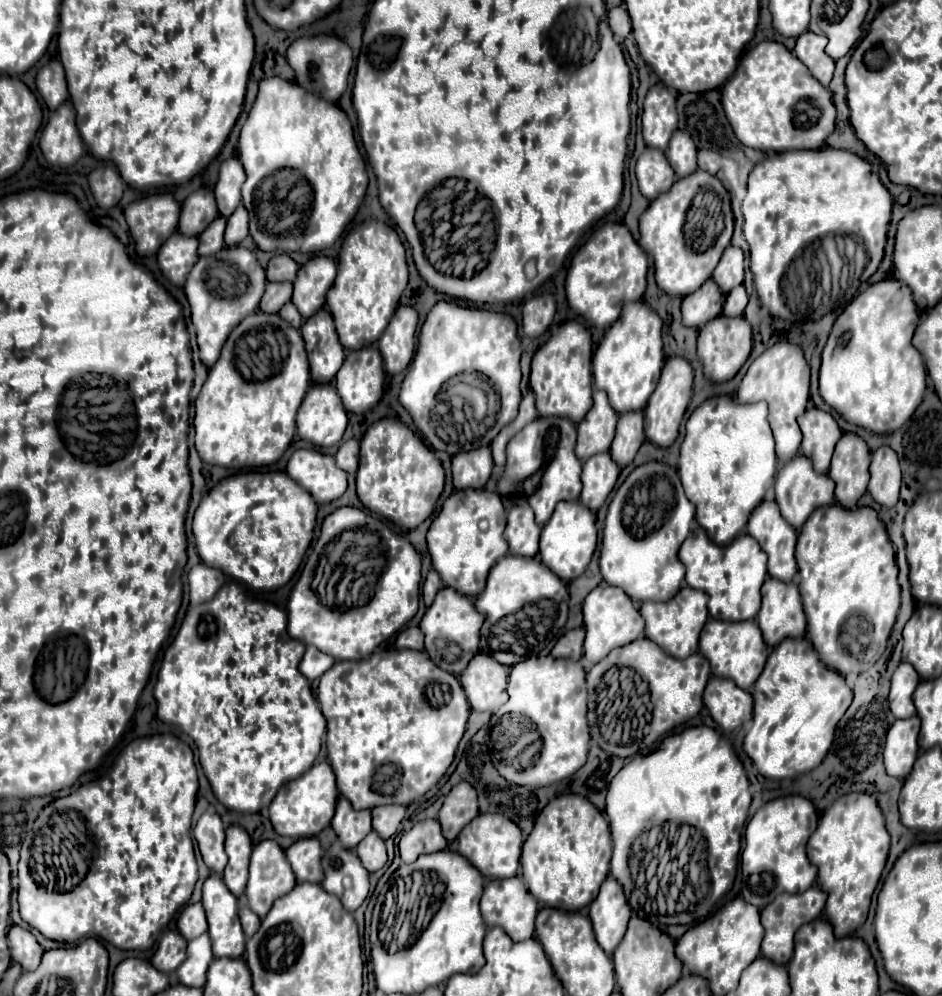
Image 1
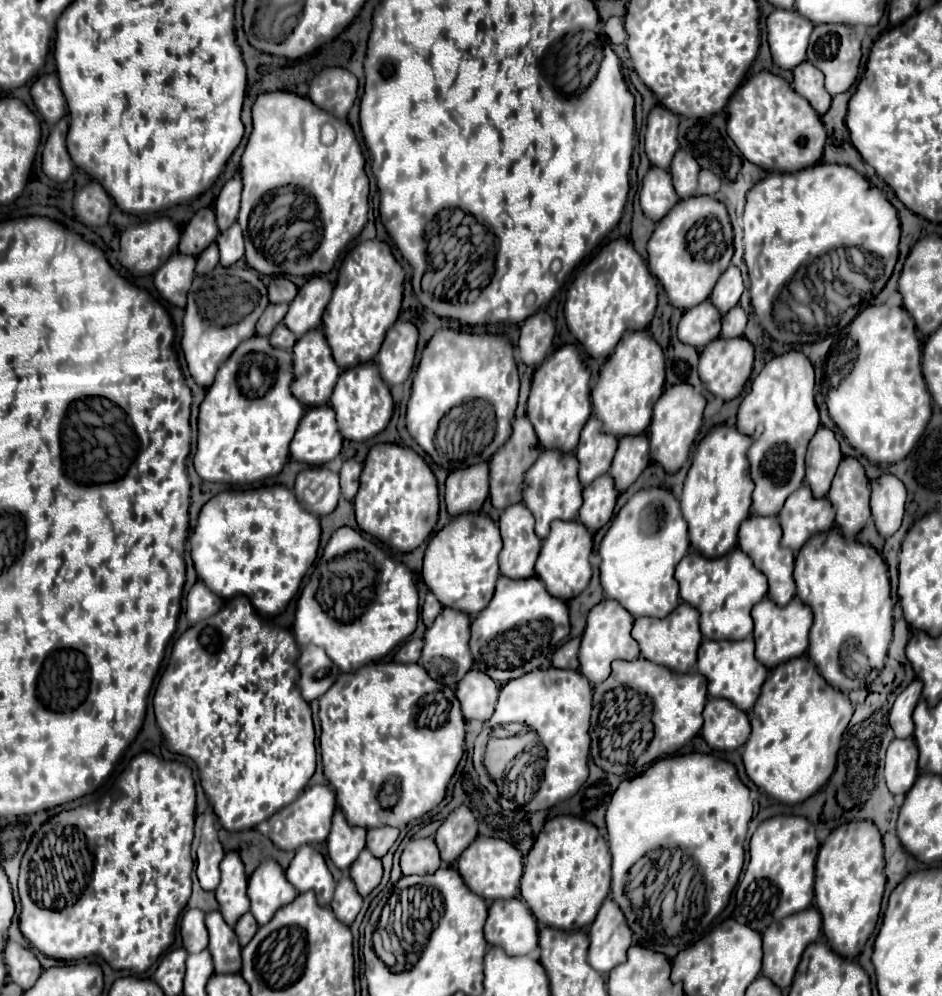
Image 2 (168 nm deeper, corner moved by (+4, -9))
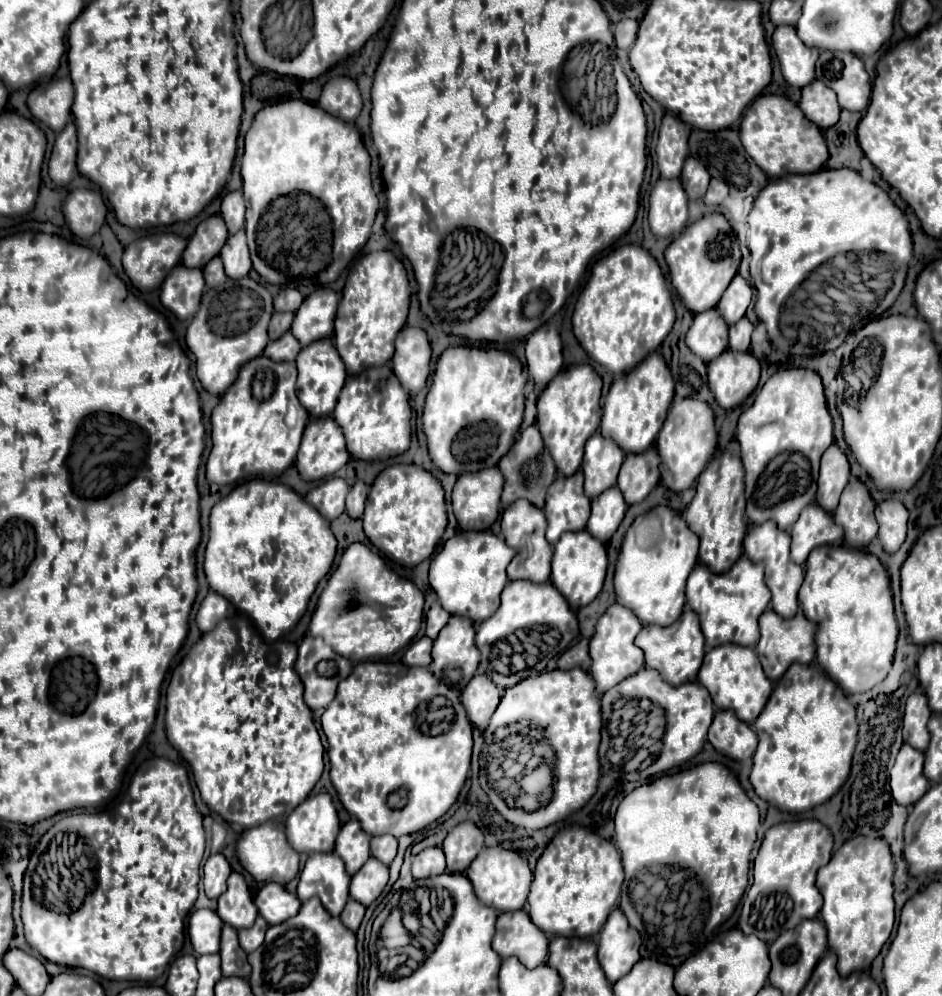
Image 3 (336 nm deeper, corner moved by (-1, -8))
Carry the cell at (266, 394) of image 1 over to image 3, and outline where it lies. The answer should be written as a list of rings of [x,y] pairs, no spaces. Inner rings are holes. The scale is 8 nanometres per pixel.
[[[265,355],[249,361],[237,381],[221,395],[219,405],[213,409],[211,415],[211,425],[213,425],[213,449],[207,459],[207,479],[217,485],[229,485],[239,479],[245,479],[249,475],[257,473],[283,473],[289,469],[295,461],[301,433],[307,423],[307,411],[303,411],[297,395],[295,395],[295,377],[297,377],[297,367],[295,363],[275,363],[267,359]]]

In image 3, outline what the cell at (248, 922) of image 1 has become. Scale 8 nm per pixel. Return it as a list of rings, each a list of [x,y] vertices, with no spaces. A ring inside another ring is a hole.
[[[257,917],[253,927],[239,929],[239,945],[243,947],[243,951],[245,953],[255,951],[263,943],[263,937],[265,937],[267,929],[269,929],[269,925],[267,925],[267,921],[263,917]]]

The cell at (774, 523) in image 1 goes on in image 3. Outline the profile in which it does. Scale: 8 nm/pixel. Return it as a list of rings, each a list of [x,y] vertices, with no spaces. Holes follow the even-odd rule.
[[[763,523],[763,525],[751,525],[751,529],[745,535],[743,541],[743,549],[745,555],[753,561],[767,561],[765,567],[765,583],[771,589],[773,597],[771,597],[771,609],[781,615],[781,617],[795,617],[795,613],[799,611],[799,601],[797,601],[797,591],[803,583],[803,567],[799,567],[797,563],[791,561],[789,557],[789,543],[791,537],[789,533],[777,529],[773,523]]]

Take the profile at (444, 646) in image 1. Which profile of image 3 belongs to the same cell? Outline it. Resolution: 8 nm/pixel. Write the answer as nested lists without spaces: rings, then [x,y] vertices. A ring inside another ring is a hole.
[[[459,615],[443,627],[433,645],[433,663],[429,669],[447,687],[461,691],[479,667],[479,649],[475,647],[475,629],[471,619]]]

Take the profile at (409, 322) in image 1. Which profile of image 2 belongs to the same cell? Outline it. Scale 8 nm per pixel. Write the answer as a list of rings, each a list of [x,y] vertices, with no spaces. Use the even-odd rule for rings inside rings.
[[[398,320],[388,330],[386,340],[376,356],[380,376],[386,380],[388,386],[404,384],[412,372],[414,356],[416,356],[416,342],[418,330],[412,322]]]

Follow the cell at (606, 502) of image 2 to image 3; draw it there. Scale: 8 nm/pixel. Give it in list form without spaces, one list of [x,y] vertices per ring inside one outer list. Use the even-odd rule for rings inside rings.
[[[611,487],[611,491],[605,491],[603,495],[599,495],[599,499],[591,501],[591,517],[587,523],[587,531],[595,539],[607,543],[621,525],[625,511],[627,503],[619,487]]]

